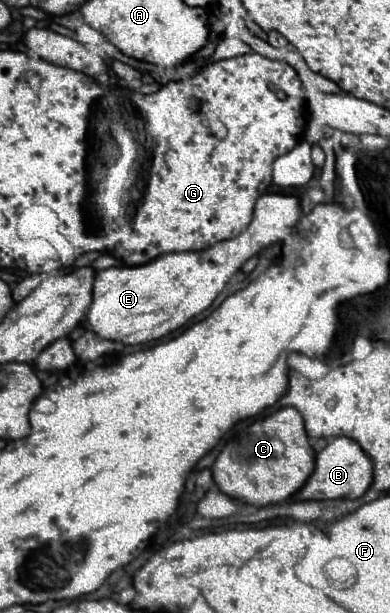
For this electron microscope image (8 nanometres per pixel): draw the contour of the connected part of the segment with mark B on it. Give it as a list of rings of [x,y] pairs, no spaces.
[[[338,436],[315,455],[314,472],[306,484],[292,496],[294,500],[326,500],[326,498],[360,498],[372,482],[372,462],[368,454],[350,438]]]

